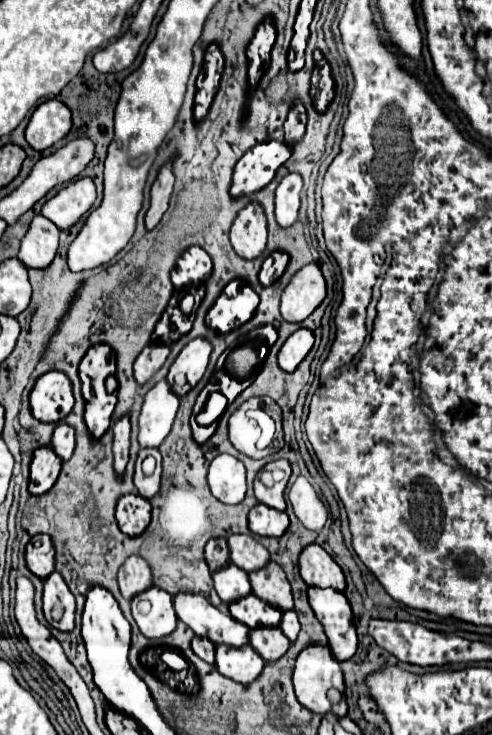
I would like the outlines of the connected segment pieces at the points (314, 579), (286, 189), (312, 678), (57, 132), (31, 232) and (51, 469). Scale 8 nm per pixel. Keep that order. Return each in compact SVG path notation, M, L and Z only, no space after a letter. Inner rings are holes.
M312 543L310 547L302 549L298 565L300 565L300 575L306 581L306 585L332 587L336 591L344 591L346 583L344 583L342 569L318 543Z
M288 173L276 189L276 221L280 227L290 227L298 217L300 207L302 177L298 173Z
M312 645L306 647L298 659L296 659L296 667L294 667L294 689L296 689L296 697L298 701L316 715L336 715L336 717L346 717L346 701L342 699L340 703L330 703L326 693L328 689L344 689L344 681L342 681L342 671L338 661L332 657L328 647L320 647L320 645Z
M48 99L36 107L26 127L30 147L44 151L64 139L72 129L72 111L58 99Z
M36 215L30 223L28 233L20 243L18 259L26 267L36 267L36 269L48 267L56 257L58 235L60 235L60 229L50 219Z
M40 447L38 451L34 451L34 459L30 465L30 485L28 485L30 495L46 493L56 483L60 465L62 459L50 447Z

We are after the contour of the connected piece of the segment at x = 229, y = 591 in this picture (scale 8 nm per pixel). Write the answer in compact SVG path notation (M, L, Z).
M230 563L224 569L220 569L212 577L214 577L216 593L226 603L234 603L234 599L242 599L242 597L252 593L252 587L250 587L250 581L248 581L248 573L238 569L234 563Z

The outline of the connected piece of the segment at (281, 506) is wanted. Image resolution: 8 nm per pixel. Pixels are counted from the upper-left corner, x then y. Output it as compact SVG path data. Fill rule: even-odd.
M278 459L262 467L254 479L256 499L272 509L284 511L286 509L284 489L286 489L288 477L290 477L290 463L286 459Z

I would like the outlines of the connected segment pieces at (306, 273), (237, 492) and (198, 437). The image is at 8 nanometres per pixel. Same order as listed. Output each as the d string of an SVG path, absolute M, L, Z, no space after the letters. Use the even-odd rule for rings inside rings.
M314 263L304 265L284 289L280 313L286 321L300 323L314 313L314 309L322 303L324 297L326 297L326 281L320 273L320 267Z
M216 455L208 469L208 485L216 499L236 505L246 495L246 469L232 455Z
M190 417L190 423L192 423L192 437L194 437L194 441L198 443L198 445L204 445L212 435L214 435L214 431L216 431L216 423L212 423L212 425L208 425L208 427L202 427L202 425L198 425L196 423L196 417Z

